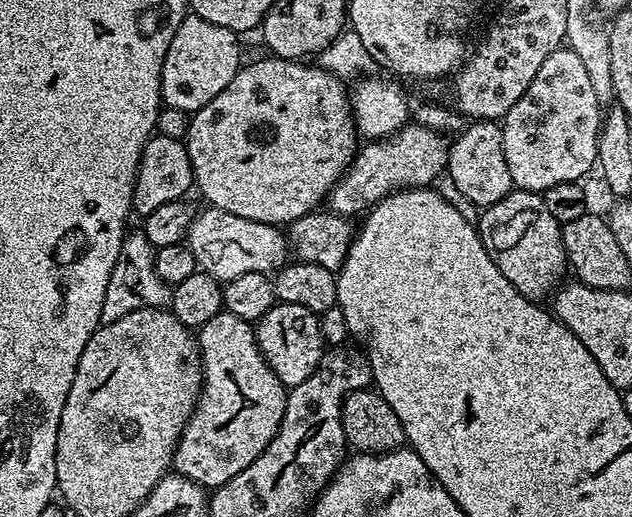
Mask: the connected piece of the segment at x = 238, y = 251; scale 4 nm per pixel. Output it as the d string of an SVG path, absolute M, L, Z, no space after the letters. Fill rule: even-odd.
M205 206L204 212L197 214L188 226L186 246L192 250L199 270L205 271L210 277L220 280L221 284L234 281L234 277L242 277L246 273L275 273L286 262L286 235L277 224L250 221L246 217L234 217L234 213L226 213L217 207Z

